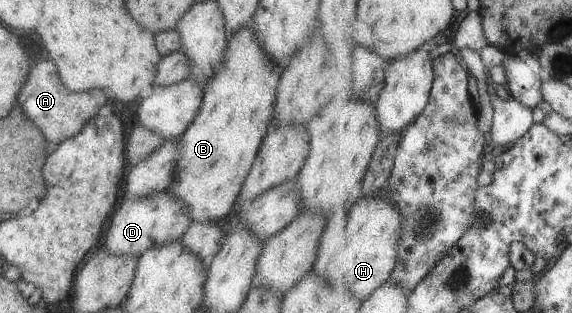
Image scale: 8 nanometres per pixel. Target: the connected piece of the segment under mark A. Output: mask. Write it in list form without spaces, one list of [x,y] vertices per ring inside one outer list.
[[[41,61],[37,65],[31,64],[26,82],[19,90],[16,101],[24,114],[41,129],[45,139],[58,144],[77,135],[93,116],[98,115],[99,107],[109,103],[110,97],[103,95],[103,91],[74,92],[67,89],[60,80],[55,63]]]

